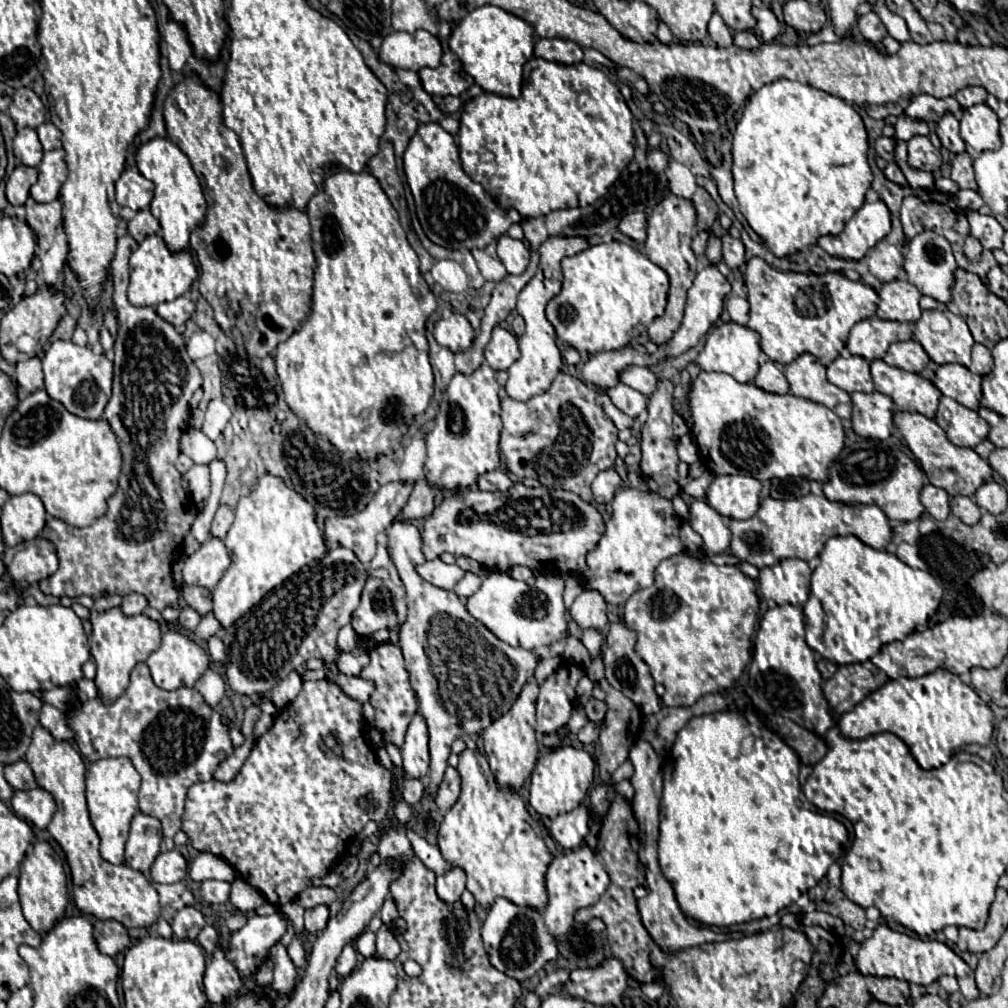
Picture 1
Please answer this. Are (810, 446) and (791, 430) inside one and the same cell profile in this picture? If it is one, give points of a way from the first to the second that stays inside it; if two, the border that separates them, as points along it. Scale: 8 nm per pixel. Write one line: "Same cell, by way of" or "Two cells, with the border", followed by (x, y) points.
Same cell, by way of (803, 433)

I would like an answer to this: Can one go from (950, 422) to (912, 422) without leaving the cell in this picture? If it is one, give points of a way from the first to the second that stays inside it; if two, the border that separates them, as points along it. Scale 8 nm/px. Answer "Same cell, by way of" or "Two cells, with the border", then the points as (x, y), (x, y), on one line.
Two cells, with the border (935, 419), (936, 423), (942, 427), (948, 439), (954, 445), (974, 449)

